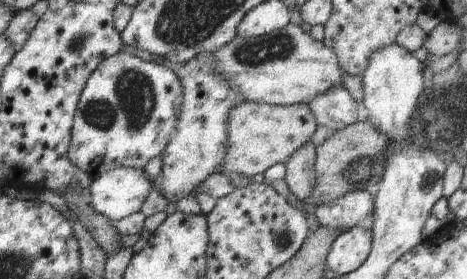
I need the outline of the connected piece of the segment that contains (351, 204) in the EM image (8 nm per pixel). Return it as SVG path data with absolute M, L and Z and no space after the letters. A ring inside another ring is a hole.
M368 190L349 192L334 202L316 208L316 220L320 226L347 231L358 227L365 218L374 216L375 200Z

